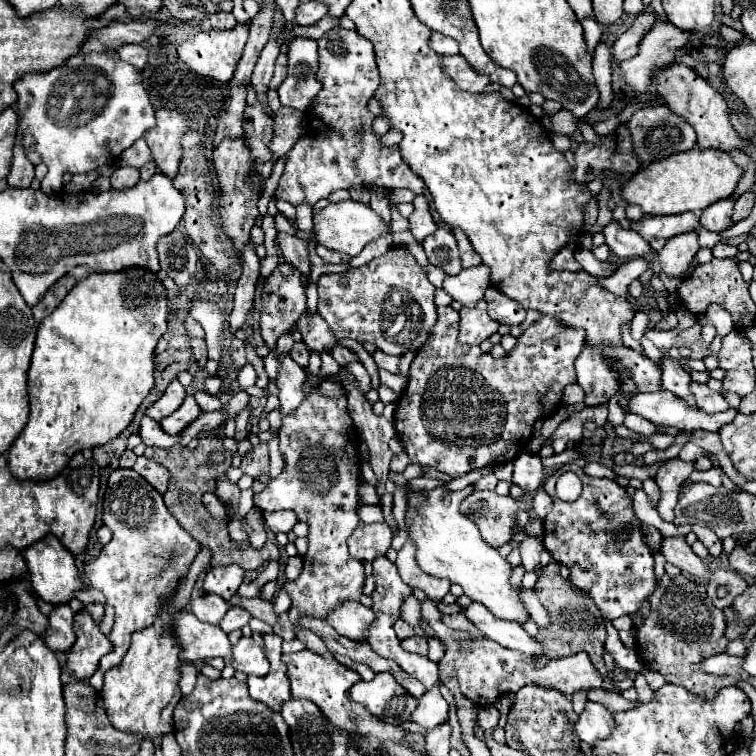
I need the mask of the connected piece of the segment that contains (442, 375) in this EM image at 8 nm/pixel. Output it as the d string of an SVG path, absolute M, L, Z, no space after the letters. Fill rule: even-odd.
M445 306L437 308L437 314L439 318L435 330L431 330L431 350L417 354L411 362L407 388L395 408L395 430L403 450L413 464L433 466L451 478L467 474L475 468L511 462L527 448L533 436L535 420L543 412L553 412L557 402L561 402L563 388L567 384L575 384L573 364L585 344L585 334L583 330L561 328L553 318L539 318L523 332L509 358L495 360L491 354L483 354L479 346L471 348L457 344L459 312Z

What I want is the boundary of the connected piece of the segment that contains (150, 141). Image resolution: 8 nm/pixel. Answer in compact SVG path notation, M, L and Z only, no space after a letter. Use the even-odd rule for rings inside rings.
M165 108L157 110L155 118L157 118L157 124L151 130L147 130L143 138L151 148L157 170L169 178L175 178L179 170L177 166L179 166L179 154L181 154L179 138L189 130L189 126L185 118L175 110L165 110Z

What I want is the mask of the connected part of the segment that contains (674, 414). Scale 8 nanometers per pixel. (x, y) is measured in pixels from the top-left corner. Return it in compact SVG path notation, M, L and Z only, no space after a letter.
M669 390L651 394L637 394L629 400L629 412L647 418L657 426L673 426L677 430L707 430L717 432L729 424L735 416L735 408L727 408L719 414L703 414L697 406L689 406Z

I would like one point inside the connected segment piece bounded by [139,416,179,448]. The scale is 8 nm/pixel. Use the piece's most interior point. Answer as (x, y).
(151, 432)

